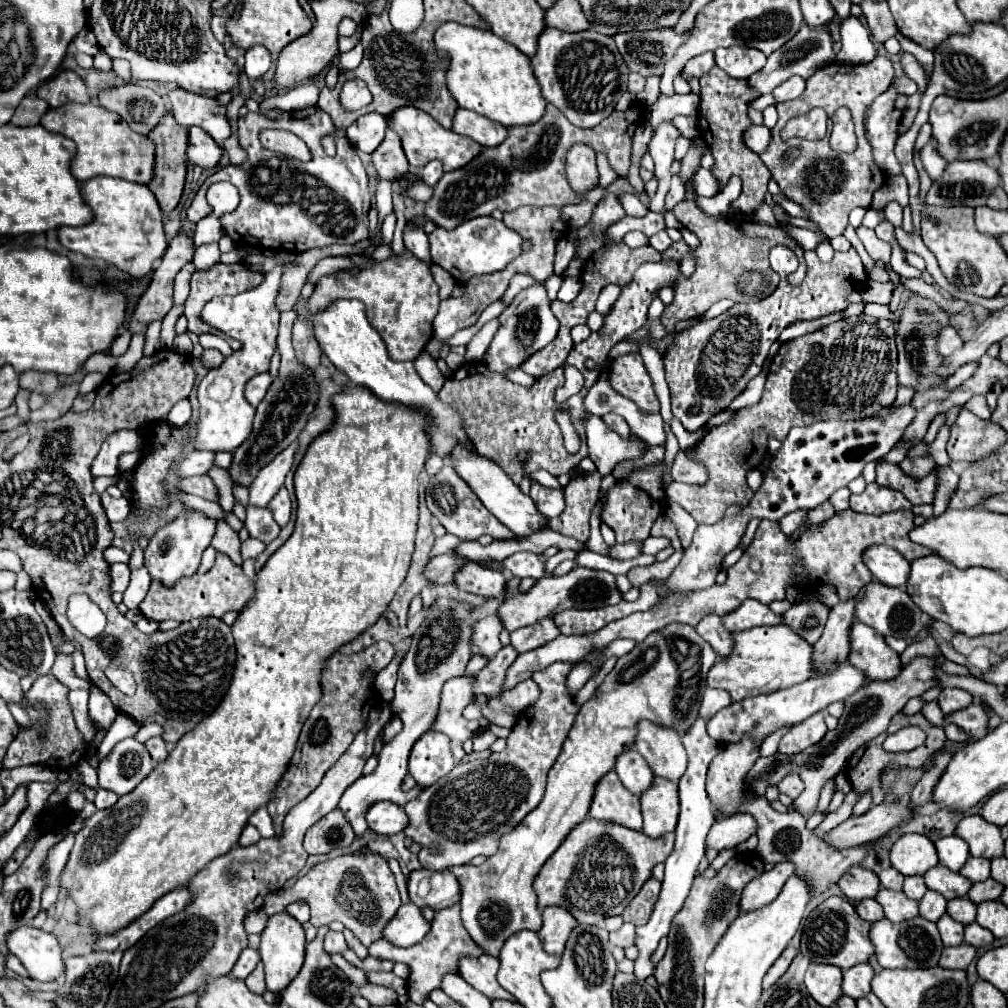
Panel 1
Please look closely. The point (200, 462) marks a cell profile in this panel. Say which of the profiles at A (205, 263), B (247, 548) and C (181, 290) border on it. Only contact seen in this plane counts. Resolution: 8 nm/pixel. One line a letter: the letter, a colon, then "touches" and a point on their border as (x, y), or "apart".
A: apart
B: apart
C: apart

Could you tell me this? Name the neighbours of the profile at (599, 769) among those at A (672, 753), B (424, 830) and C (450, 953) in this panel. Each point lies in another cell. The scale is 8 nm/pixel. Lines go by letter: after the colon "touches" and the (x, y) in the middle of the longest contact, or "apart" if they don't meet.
A: touches (654, 723)
B: touches (544, 788)
C: touches (467, 930)

